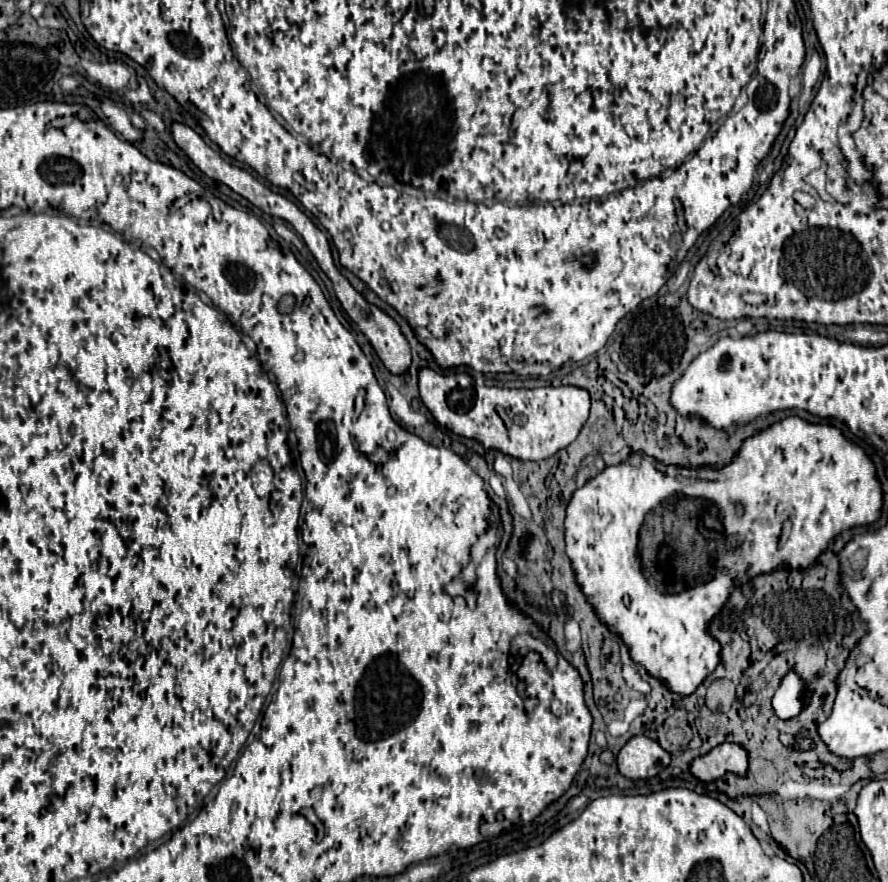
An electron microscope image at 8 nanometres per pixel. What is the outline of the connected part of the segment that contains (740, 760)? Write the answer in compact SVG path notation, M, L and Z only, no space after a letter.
M724 742L690 764L690 772L704 783L718 780L726 772L740 778L748 774L748 752L734 742Z

